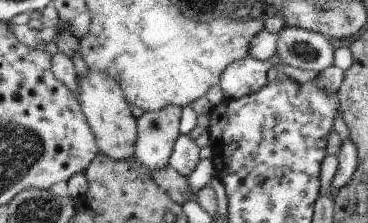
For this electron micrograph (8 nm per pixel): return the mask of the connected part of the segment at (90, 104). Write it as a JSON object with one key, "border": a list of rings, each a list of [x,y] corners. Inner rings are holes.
{"border":[[[89,70],[86,76],[79,78],[78,92],[79,101],[93,133],[97,137],[97,147],[102,154],[120,162],[134,156],[134,142],[136,140],[136,120],[130,112],[130,103],[125,97],[120,83],[113,76],[100,72],[100,70]]]}

